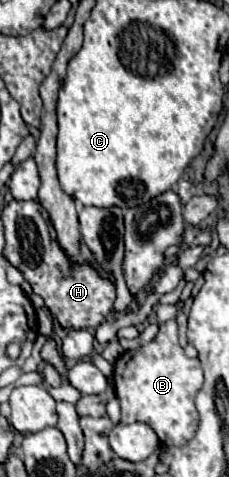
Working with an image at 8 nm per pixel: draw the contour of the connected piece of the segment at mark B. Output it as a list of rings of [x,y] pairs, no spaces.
[[[169,319],[159,327],[157,337],[147,343],[141,345],[135,351],[125,351],[117,361],[115,361],[115,371],[113,371],[113,383],[115,383],[115,395],[121,403],[121,423],[145,423],[149,425],[157,437],[161,439],[161,443],[165,447],[171,445],[185,445],[197,429],[199,423],[199,415],[195,409],[195,395],[203,385],[203,371],[201,371],[201,363],[199,359],[189,359],[183,353],[183,347],[179,345],[179,337],[177,337],[177,321]]]

